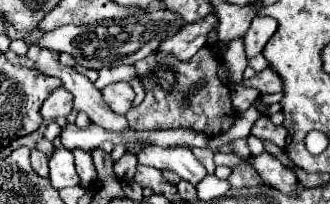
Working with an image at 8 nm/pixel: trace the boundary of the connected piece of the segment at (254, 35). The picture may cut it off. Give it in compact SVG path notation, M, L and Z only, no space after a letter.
M256 16L252 20L246 36L244 36L244 40L246 40L246 56L252 58L252 56L260 54L262 48L266 46L266 42L274 36L276 28L278 28L278 24L270 16L266 16L266 18L264 16Z

